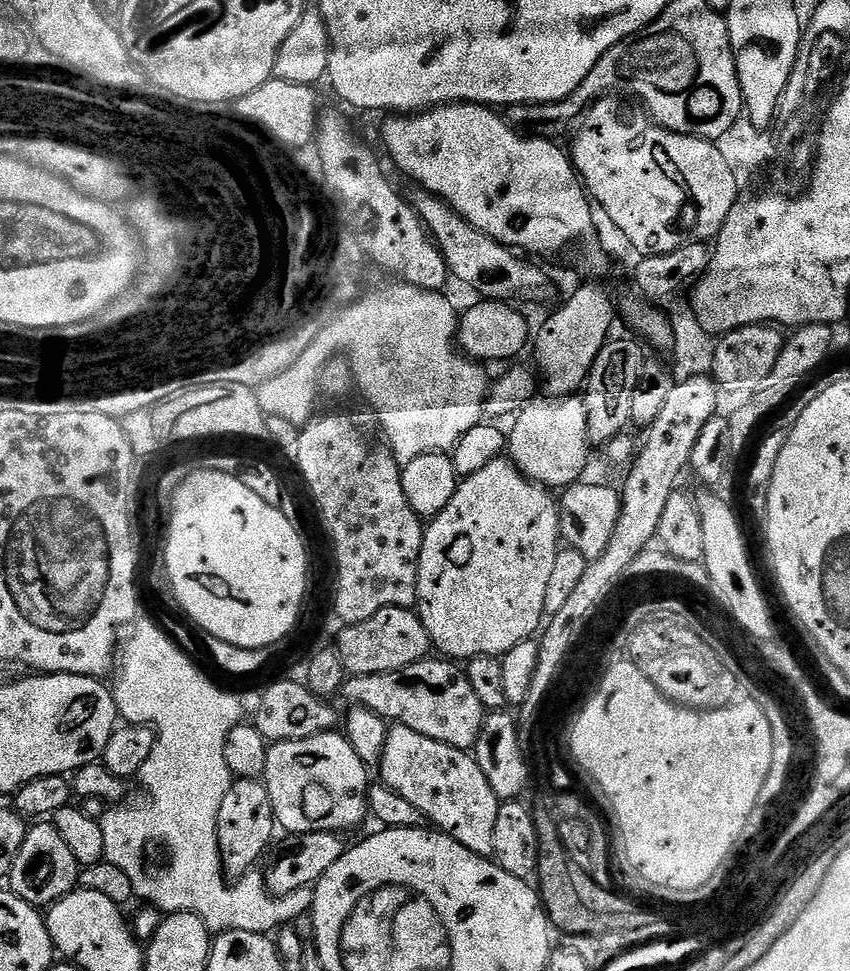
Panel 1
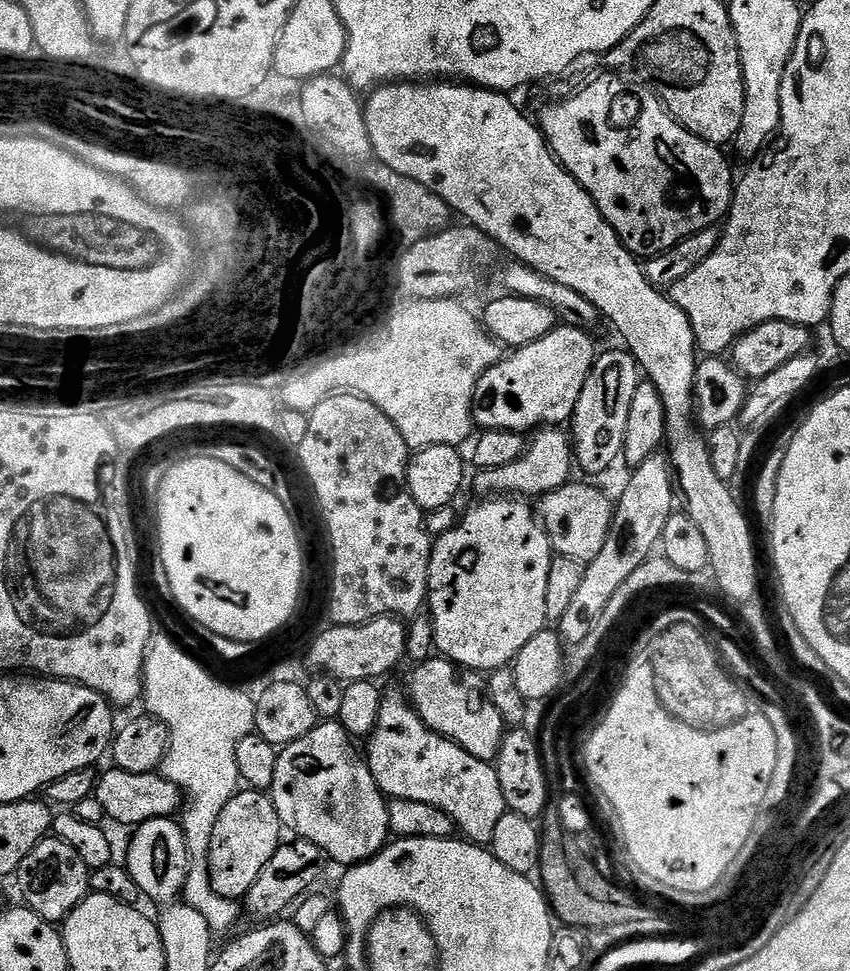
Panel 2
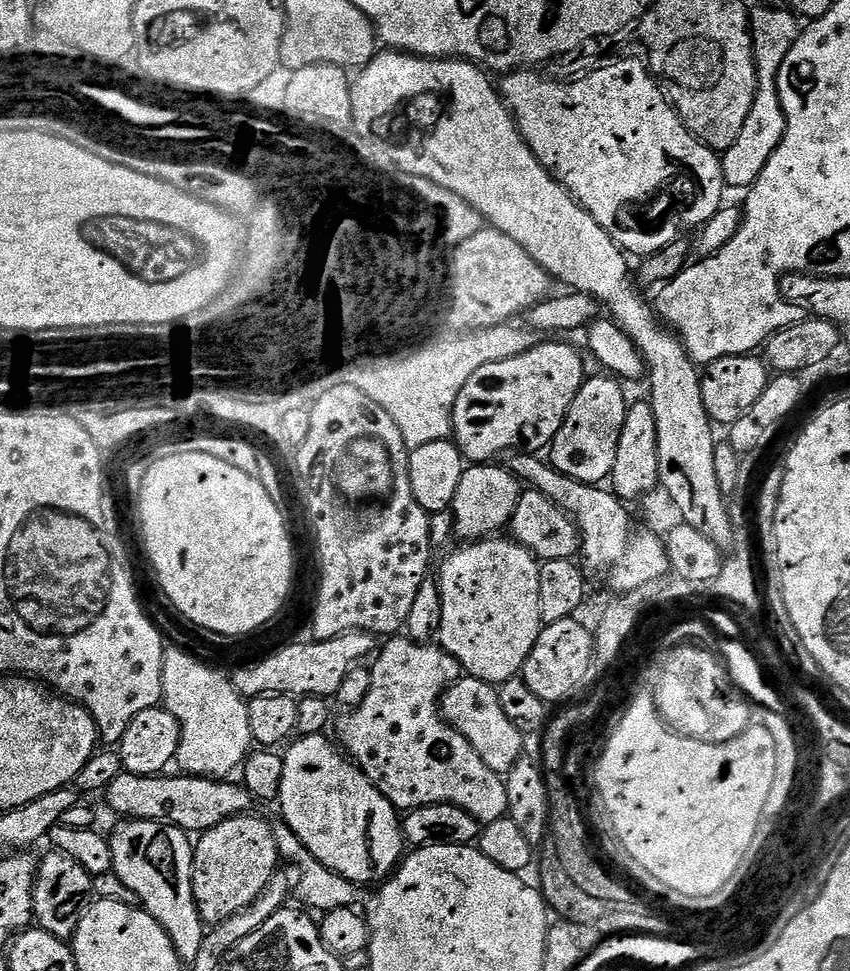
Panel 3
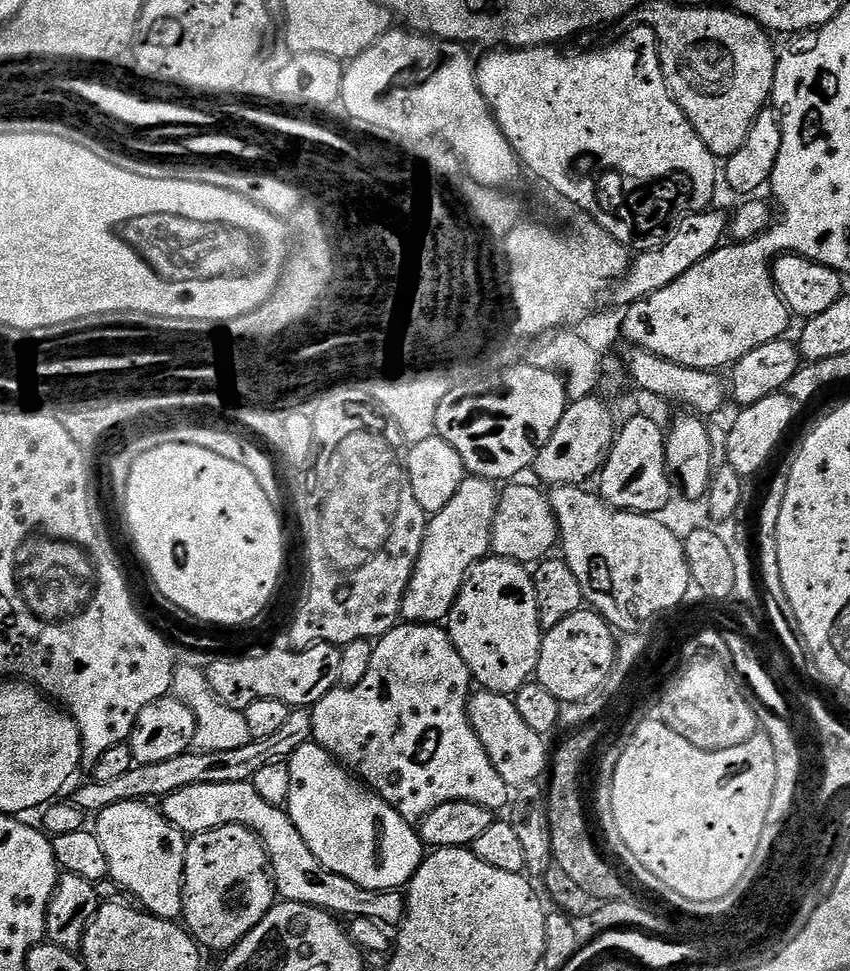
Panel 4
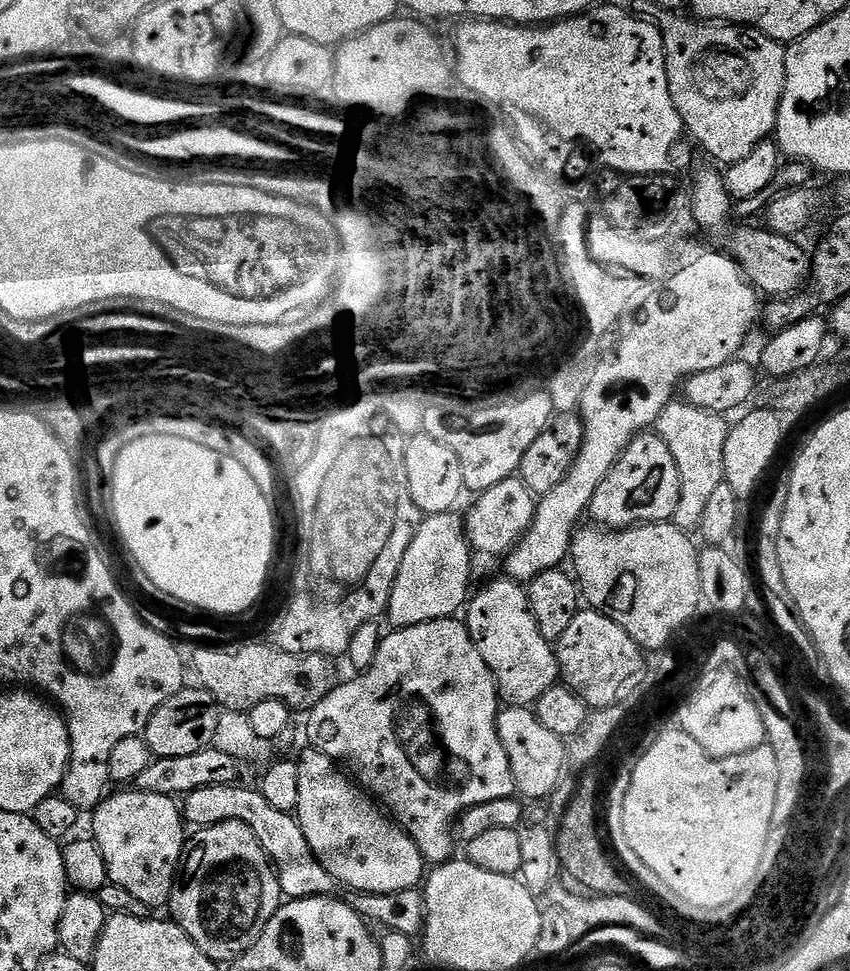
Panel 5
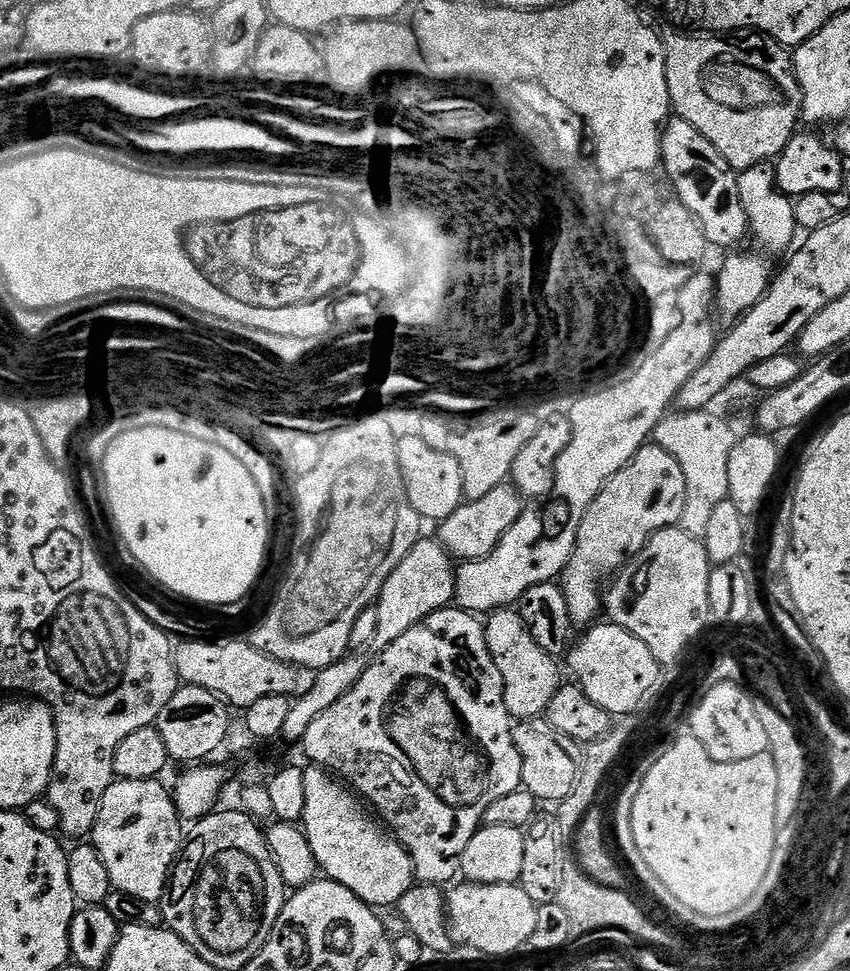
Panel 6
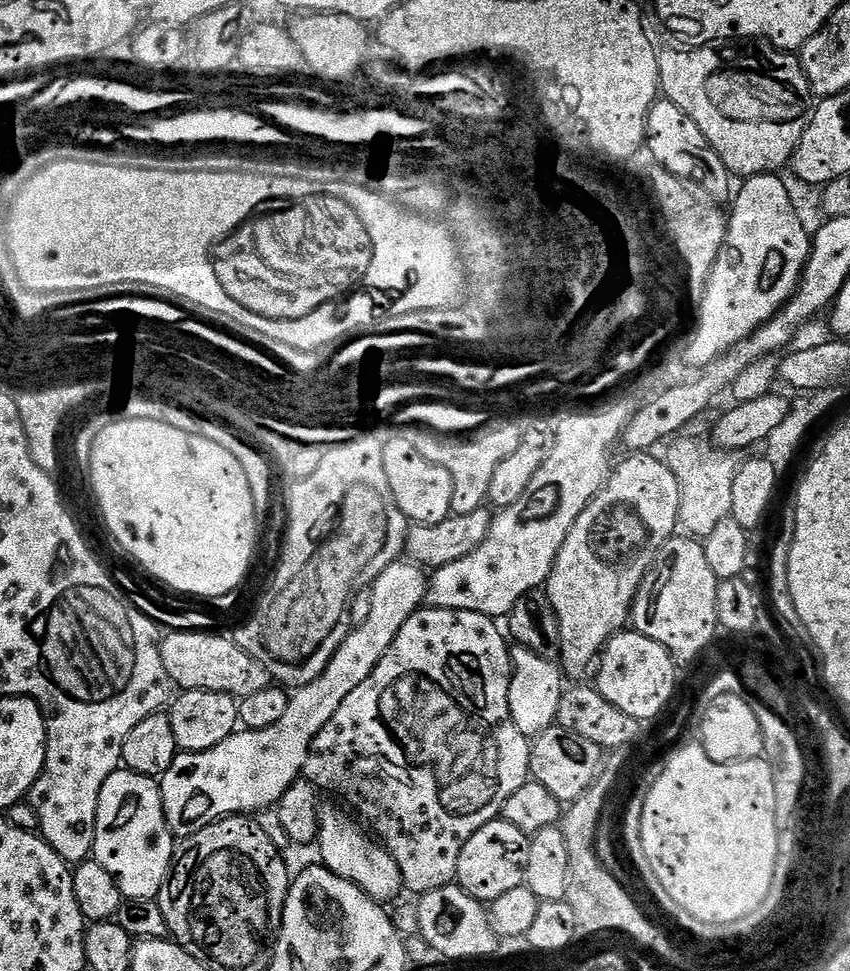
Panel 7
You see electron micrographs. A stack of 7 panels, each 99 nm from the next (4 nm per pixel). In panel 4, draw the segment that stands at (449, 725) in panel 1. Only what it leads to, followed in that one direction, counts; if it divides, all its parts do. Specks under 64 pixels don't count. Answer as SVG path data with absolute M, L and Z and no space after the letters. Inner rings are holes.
M480 690L471 697L468 717L472 719L472 729L478 734L486 754L490 754L490 762L498 774L502 774L502 782L506 782L509 789L519 790L526 784L537 783L549 771L550 768L550 744L549 741L536 733L531 726L519 716L516 709L516 701L512 696L504 696L500 692Z

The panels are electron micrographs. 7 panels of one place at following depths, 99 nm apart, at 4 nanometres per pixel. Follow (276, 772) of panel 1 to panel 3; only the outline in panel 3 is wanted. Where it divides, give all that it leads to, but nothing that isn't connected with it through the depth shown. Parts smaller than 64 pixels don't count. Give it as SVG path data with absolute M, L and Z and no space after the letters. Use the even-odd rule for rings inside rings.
M324 734L300 736L287 745L278 801L283 823L334 874L342 874L357 886L379 885L400 867L406 855L401 817L364 771L328 738Z

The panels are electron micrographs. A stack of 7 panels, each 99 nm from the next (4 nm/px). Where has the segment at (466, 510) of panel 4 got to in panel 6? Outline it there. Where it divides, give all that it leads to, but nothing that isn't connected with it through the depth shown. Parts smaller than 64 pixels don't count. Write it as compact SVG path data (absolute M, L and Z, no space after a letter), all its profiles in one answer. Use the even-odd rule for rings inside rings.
M421 538L416 545L398 562L394 574L386 578L386 582L380 591L380 599L374 607L378 610L378 634L375 647L383 650L390 646L410 626L422 622L430 614L449 607L456 595L456 574L454 571L453 557L449 556L444 545L439 539Z

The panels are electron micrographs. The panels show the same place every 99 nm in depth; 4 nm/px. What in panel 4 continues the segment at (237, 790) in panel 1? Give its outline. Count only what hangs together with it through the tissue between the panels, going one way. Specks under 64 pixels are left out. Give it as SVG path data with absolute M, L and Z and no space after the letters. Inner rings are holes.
M231 824L218 826L218 830L203 832L188 840L188 849L184 859L184 910L183 927L192 935L201 949L227 953L235 948L265 914L277 903L276 882L272 878L272 864L268 861L268 852L264 843L246 826Z

